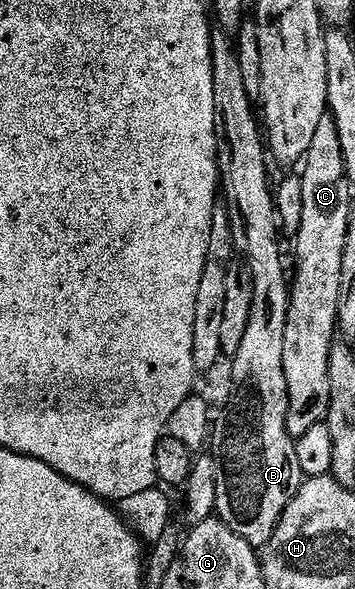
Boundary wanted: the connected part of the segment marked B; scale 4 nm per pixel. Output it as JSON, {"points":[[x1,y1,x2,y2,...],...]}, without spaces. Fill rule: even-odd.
{"points":[[216,33,212,36,212,68,214,69,214,103,216,105,216,121,218,124,218,162,220,164,220,173,222,176,222,193,228,197,228,204,226,210,231,219,232,225,232,242,238,248,243,258,248,264,250,273,254,273,254,305,250,309,250,325,246,325,246,337,242,337,242,345,238,349,238,353,231,360,232,365,232,379,233,379,233,393,232,402,230,406,230,414,232,413,232,424,224,431,224,440,220,443,220,455,218,454,219,471,217,473,217,503,215,514,226,525,230,525,230,529,234,529,234,533,238,533,238,537,242,537,247,541,251,547,263,549,270,541,270,537,274,533,274,529,278,525,278,521,282,517,282,513,286,509,286,505,290,505,290,501,298,493,298,489,302,486,305,476,302,473,302,465,298,465,298,449,296,448,296,439,288,431,288,390,286,389,286,369,282,365,282,349,284,348,284,338,286,337,286,325,288,324,288,304,290,302,290,271,284,268,284,255,280,252,280,231,282,235,282,224,280,221,280,213,276,209,276,197,274,194,273,180,268,180,268,163,270,164,270,155,266,150,266,139,262,134,262,123,258,118,258,111,254,108,254,100,246,93,246,81,242,81,242,65,238,65,238,57,236,56,236,47,233,40,223,33]]}

